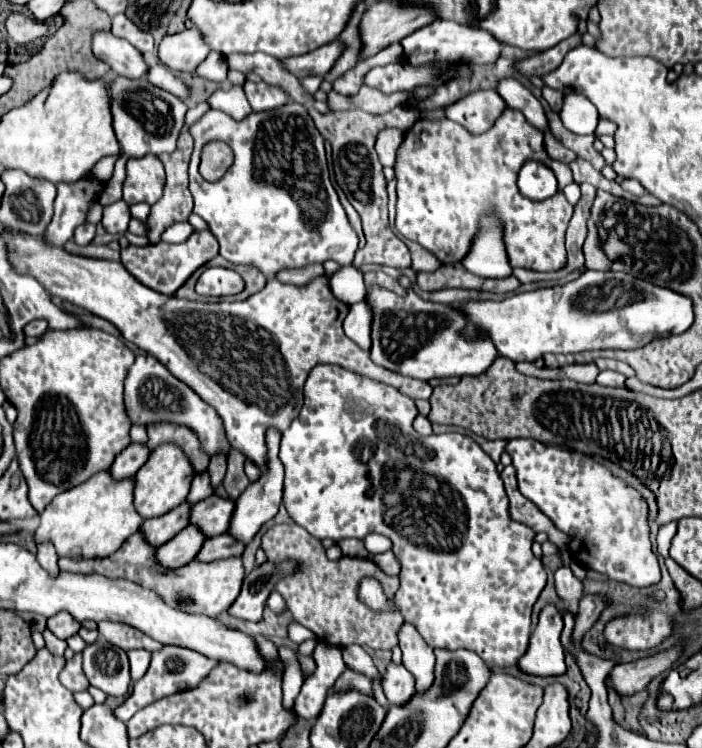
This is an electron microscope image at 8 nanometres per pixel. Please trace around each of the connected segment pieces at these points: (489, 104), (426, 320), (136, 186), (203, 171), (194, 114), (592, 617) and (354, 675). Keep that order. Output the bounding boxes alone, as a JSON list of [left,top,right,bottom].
[[445,90,505,134],[367,288,499,380],[123,154,165,204],[199,142,233,182],[185,102,209,128],[573,596,603,644],[331,668,373,694]]

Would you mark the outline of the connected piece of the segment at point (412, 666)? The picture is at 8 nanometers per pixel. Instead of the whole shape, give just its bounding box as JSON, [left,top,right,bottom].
[399,624,435,694]

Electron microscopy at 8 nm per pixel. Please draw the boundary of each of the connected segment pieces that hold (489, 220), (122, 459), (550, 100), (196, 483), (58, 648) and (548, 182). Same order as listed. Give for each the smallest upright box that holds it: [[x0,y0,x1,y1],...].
[[463,214,511,278],[109,444,149,480],[543,88,565,112],[187,472,213,504],[43,630,67,656],[517,162,559,200]]

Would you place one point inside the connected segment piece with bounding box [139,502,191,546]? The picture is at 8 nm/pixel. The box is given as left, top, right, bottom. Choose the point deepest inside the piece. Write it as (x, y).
(157, 531)

